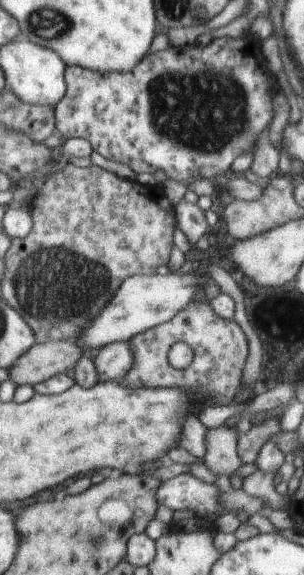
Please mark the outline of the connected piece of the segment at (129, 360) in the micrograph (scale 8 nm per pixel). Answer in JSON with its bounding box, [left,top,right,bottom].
[94,341,134,382]

